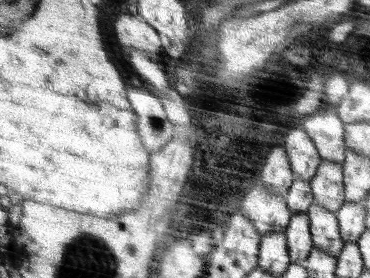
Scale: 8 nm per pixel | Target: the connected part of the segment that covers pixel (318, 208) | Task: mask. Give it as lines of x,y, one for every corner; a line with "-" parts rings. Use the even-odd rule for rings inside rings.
317,201
312,204
309,214
315,247
340,257
347,241
344,241
338,214
320,205

